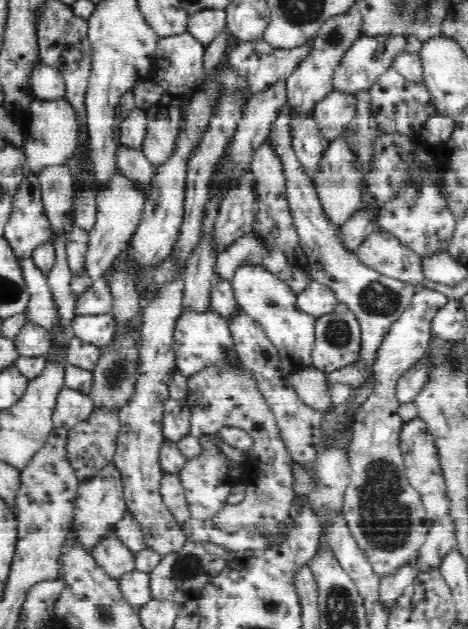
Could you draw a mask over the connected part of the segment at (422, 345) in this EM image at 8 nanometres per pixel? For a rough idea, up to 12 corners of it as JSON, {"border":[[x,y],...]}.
{"border":[[417,288],[355,413],[342,515],[379,580],[433,523],[400,451],[398,380],[447,297]]}

